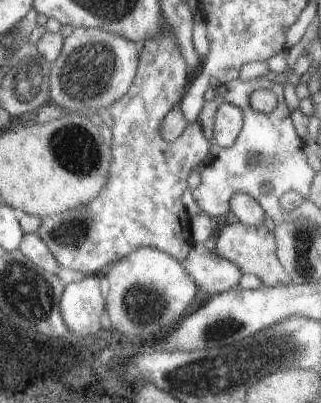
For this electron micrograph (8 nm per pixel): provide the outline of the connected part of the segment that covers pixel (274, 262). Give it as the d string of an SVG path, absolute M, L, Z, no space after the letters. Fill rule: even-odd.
M230 217L229 223L222 229L216 239L215 254L234 262L243 275L245 273L257 275L262 284L268 287L281 287L292 282L292 278L277 258L274 234L269 232L264 224L248 227Z

